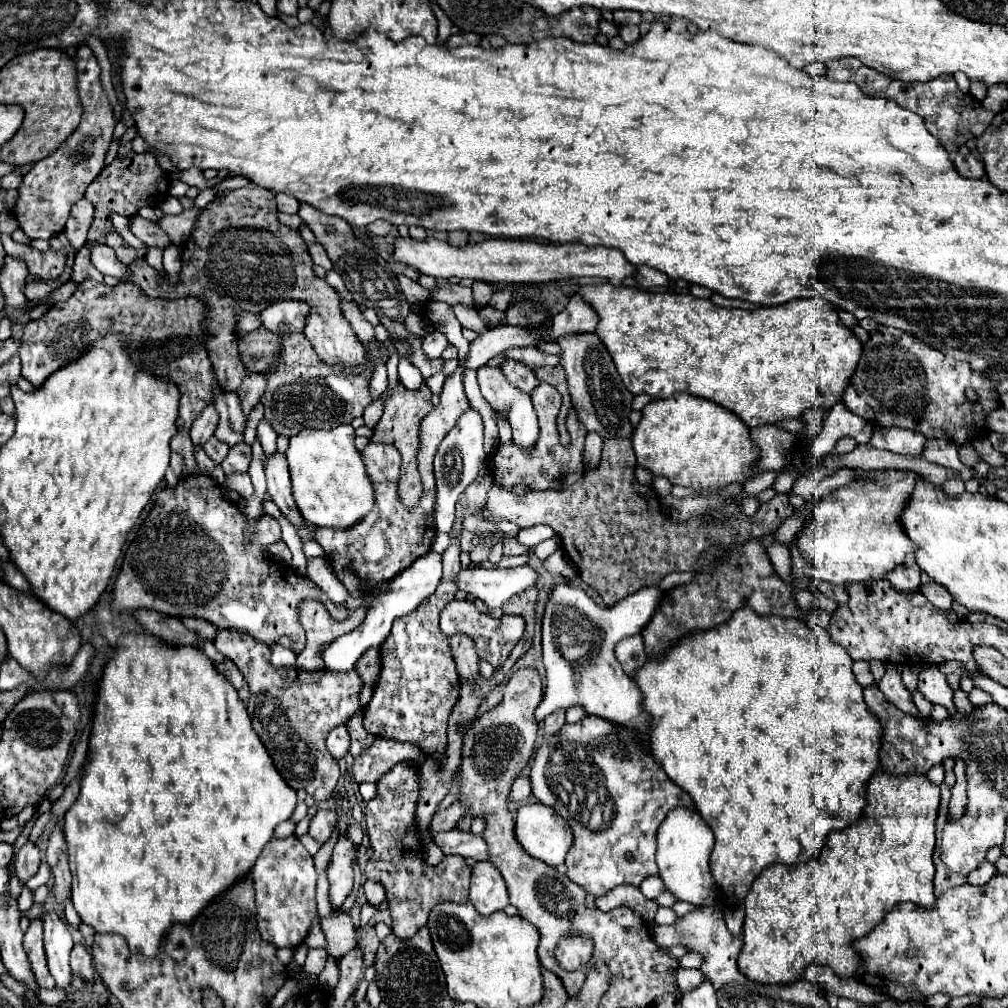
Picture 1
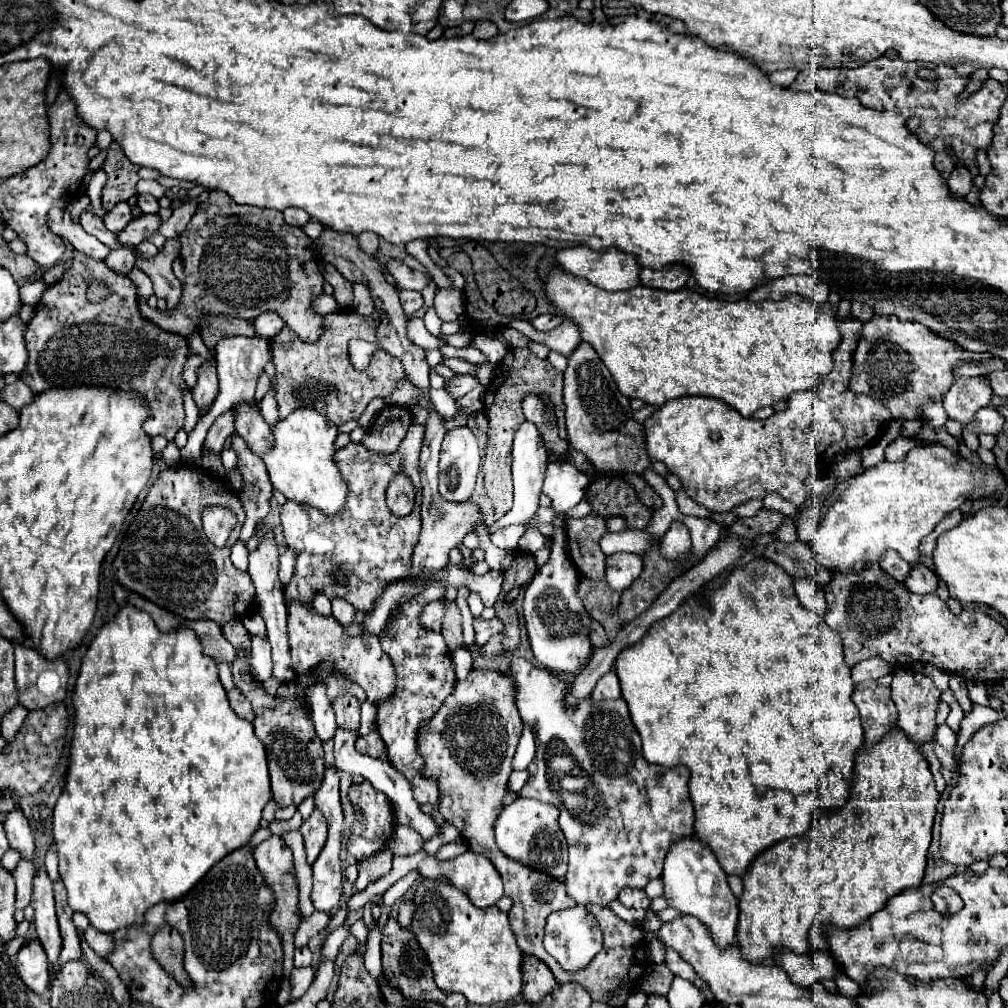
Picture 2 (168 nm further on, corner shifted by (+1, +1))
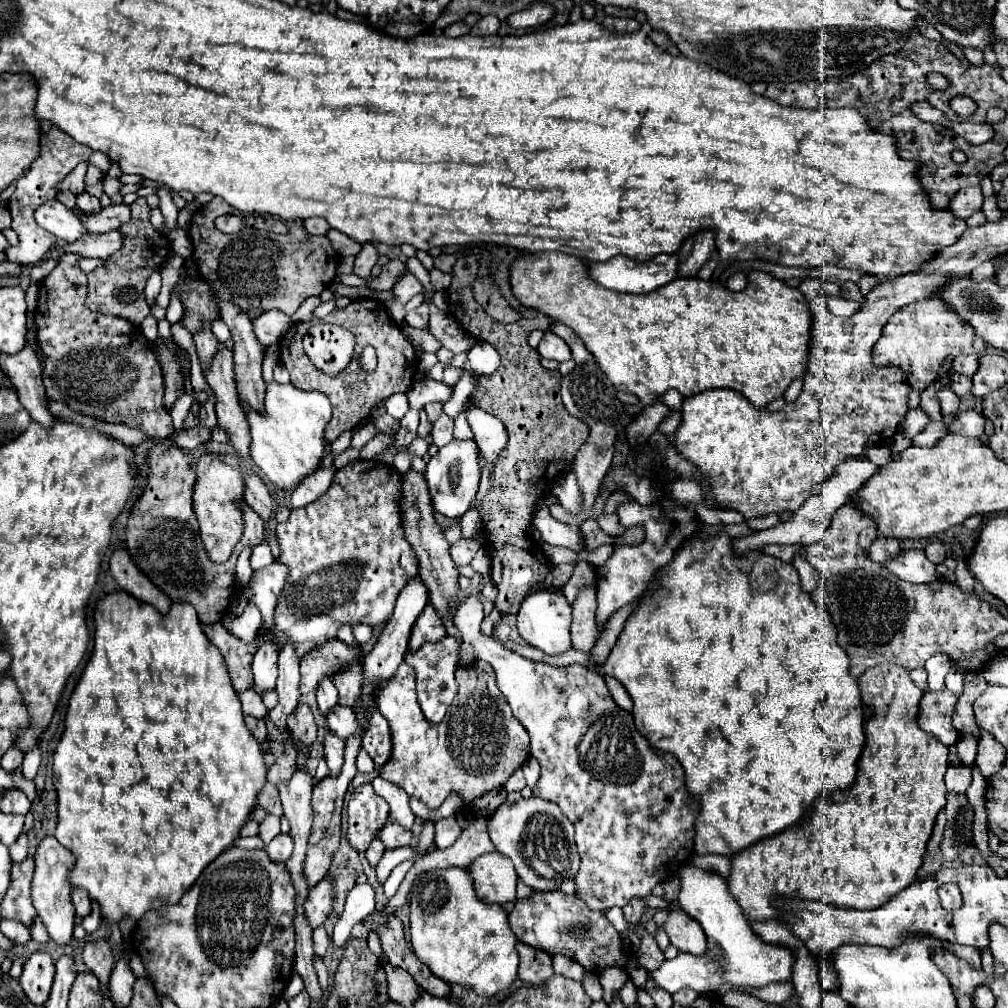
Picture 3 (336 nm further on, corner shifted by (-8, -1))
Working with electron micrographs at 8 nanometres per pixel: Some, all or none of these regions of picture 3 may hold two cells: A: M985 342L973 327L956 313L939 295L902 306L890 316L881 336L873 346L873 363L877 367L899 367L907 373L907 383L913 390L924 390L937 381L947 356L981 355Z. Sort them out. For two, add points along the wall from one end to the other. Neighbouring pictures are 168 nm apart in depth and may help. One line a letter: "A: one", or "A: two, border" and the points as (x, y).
A: one

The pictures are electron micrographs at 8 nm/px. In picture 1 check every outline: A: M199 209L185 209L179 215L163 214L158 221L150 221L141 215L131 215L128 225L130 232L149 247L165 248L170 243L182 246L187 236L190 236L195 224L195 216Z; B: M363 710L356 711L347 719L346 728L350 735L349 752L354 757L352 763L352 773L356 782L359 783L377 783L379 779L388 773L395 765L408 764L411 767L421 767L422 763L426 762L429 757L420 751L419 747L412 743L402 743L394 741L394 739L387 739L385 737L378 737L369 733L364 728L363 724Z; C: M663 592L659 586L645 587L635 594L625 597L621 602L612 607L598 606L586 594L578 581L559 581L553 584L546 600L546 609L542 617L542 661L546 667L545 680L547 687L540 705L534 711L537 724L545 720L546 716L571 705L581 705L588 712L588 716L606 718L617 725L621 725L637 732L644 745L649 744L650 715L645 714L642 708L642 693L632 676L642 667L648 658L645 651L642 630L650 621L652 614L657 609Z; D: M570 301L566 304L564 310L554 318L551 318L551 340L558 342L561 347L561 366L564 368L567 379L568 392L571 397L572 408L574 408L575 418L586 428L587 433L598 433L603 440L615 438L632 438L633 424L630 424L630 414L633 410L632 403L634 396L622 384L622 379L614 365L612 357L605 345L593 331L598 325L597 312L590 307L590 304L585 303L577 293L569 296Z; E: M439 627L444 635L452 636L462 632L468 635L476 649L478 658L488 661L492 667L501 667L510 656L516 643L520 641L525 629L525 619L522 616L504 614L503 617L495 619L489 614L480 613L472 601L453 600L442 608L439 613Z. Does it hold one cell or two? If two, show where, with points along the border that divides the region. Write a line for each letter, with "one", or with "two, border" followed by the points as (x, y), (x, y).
A: two, border (155, 221), (155, 224), (171, 242)
B: two, border (375, 736), (370, 744), (354, 757)
C: two, border (640, 633), (625, 636), (614, 647), (617, 662), (631, 678)
D: two, border (593, 332), (570, 334), (557, 341)
E: one

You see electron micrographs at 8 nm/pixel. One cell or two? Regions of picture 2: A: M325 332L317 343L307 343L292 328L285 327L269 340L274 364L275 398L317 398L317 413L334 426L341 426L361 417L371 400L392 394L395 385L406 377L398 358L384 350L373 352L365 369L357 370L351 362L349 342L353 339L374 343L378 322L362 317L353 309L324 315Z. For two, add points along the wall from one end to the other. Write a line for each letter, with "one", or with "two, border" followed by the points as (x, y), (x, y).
A: one

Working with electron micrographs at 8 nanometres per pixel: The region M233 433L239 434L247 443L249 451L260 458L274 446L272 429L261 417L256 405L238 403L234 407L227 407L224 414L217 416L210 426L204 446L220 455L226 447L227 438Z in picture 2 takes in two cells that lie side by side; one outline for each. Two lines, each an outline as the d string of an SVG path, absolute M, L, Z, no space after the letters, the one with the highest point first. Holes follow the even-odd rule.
M238 403L234 408L238 411L234 417L234 433L245 440L249 451L261 458L274 446L272 429L261 417L258 406Z
M227 407L224 414L215 418L204 440L204 446L207 449L220 455L220 452L226 447L227 438L234 433L234 417L237 413L238 411L234 407Z

